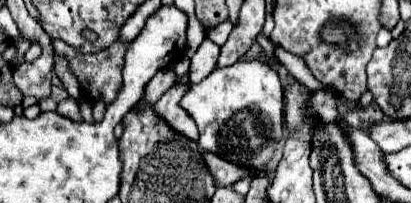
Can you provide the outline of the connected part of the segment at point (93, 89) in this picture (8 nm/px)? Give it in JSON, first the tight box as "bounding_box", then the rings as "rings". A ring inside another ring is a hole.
{"bounding_box":[52,40,128,102],"rings":[[[52,40],[52,46],[58,54],[66,56],[72,72],[76,74],[88,100],[112,102],[122,86],[122,64],[128,44],[114,42],[110,48],[104,48],[96,54],[82,54],[76,48],[70,48],[62,40]]]}

